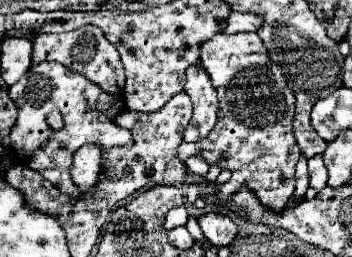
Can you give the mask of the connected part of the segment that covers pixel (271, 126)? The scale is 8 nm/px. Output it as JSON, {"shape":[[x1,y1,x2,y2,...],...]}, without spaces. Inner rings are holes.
{"shape":[[217,33,201,45,201,65,211,77,219,97,215,129,197,143,181,143,179,157,203,157,209,165,231,169,233,177,219,189,227,201,237,189,249,187,265,207,285,209,295,191,295,165,301,149,293,135,295,95,287,87,283,71,275,65,257,33]]}

